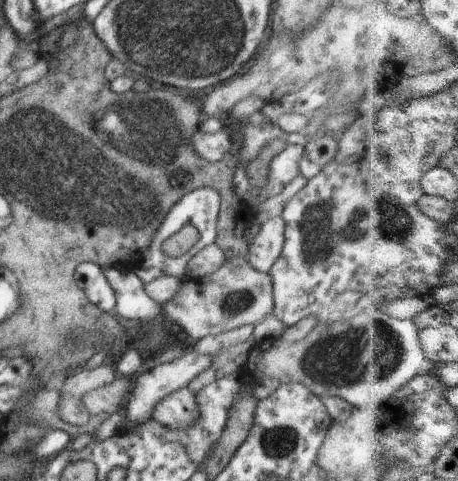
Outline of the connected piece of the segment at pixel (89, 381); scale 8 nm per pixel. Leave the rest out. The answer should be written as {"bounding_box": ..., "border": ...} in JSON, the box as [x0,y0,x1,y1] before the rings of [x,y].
{"bounding_box":[59,369,104,425],"border":[[[100,369],[94,371],[80,371],[63,381],[61,400],[59,401],[59,415],[62,420],[76,425],[83,425],[89,421],[89,413],[82,403],[81,397],[96,387],[96,383],[104,381]]]}

